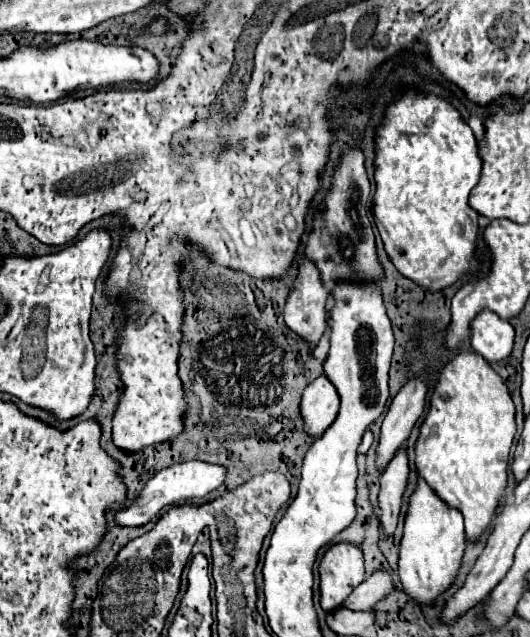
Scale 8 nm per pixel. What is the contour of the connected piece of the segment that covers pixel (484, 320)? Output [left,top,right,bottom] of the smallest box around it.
[470,311,514,363]

